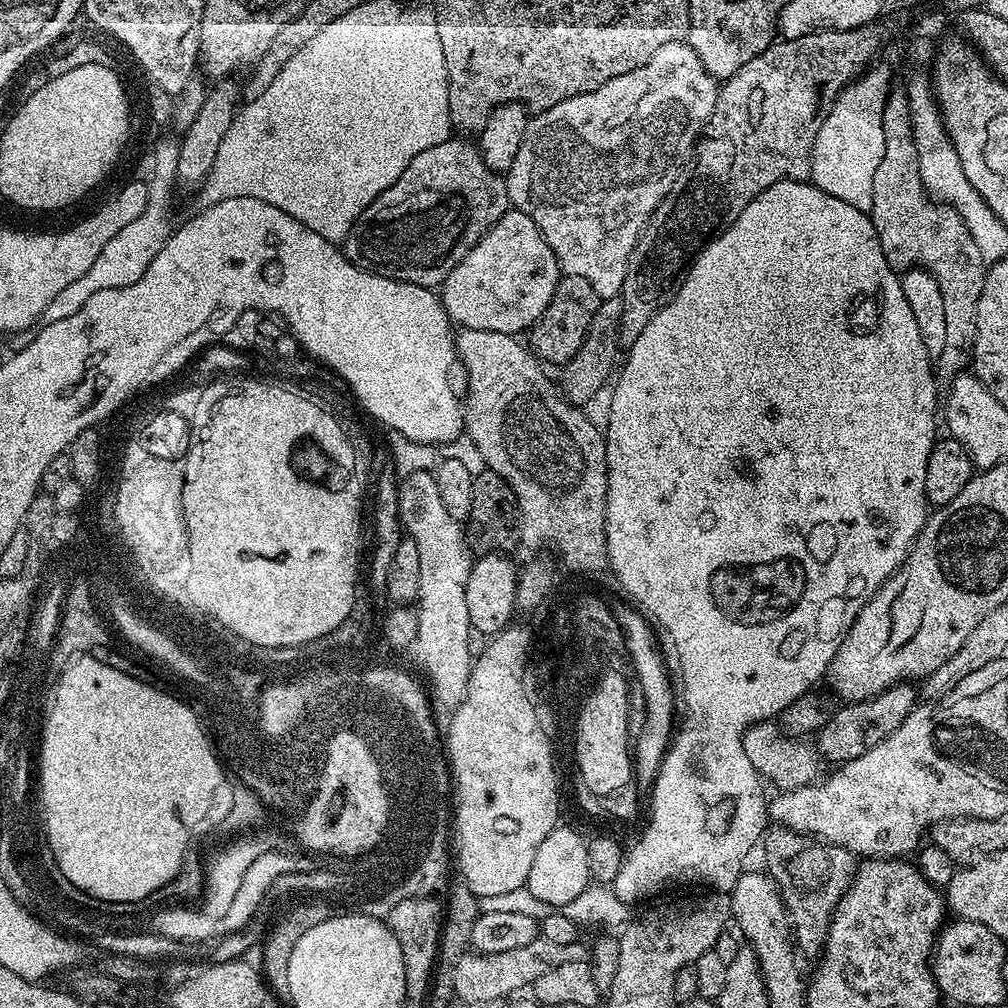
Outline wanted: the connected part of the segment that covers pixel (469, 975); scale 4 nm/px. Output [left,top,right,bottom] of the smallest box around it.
[452,938,581,1005]

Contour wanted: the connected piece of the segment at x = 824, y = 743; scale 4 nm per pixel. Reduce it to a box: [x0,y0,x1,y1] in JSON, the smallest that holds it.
[818,682,918,762]

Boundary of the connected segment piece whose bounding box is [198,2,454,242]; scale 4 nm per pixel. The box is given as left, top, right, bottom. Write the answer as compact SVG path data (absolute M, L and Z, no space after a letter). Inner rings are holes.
M365 2L350 10L321 28L310 42L306 42L297 50L274 82L267 87L257 101L245 103L230 122L230 130L226 130L222 142L218 146L218 155L214 157L214 166L210 166L210 174L199 185L200 204L207 206L226 202L226 198L258 198L262 202L270 202L270 206L278 206L278 210L286 210L290 218L302 222L314 234L322 234L322 238L333 242L343 242L350 234L352 223L398 178L402 178L402 170L422 154L422 150L430 150L430 146L438 146L453 135L452 119L448 113L448 71L446 58L442 58L442 41L438 38L438 26L435 15L419 12L416 8L399 8L396 4L371 4Z

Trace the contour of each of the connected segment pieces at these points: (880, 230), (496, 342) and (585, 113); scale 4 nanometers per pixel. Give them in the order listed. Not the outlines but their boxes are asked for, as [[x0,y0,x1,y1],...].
[[870,91,986,382],[454,328,608,572],[506,40,719,300]]

